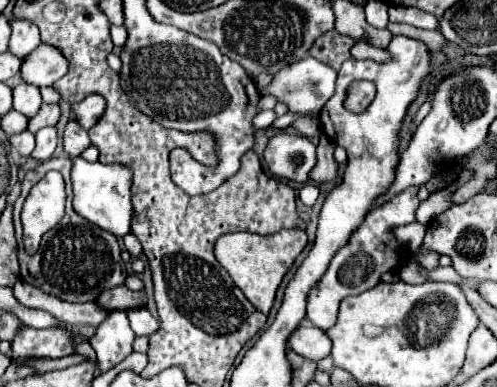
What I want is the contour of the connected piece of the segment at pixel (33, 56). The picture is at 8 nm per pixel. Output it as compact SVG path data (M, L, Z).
M39 44L21 66L21 78L27 84L33 84L37 88L53 86L61 76L67 74L67 60L65 56L47 44Z

